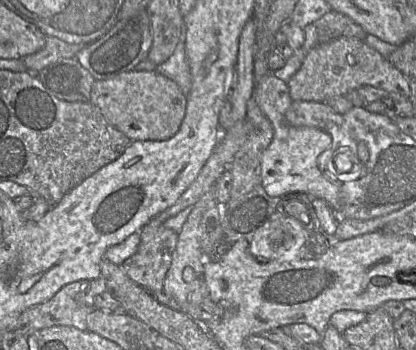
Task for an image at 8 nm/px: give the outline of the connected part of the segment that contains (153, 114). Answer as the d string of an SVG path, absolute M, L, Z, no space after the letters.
M128 71L106 80L96 80L91 104L131 141L162 141L171 138L185 117L187 97L173 80L154 71Z

